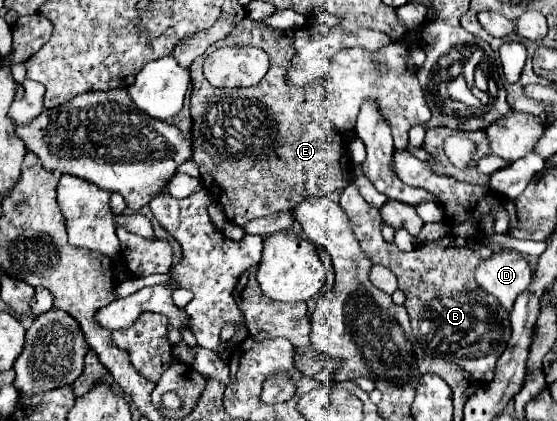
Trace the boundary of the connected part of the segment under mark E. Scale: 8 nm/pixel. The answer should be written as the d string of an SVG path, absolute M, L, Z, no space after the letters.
M244 18L244 20L242 20L242 22L240 22L240 24L238 24L238 26L236 26L236 28L234 28L234 30L232 30L232 34L230 34L230 36L228 36L228 44L232 44L232 46L258 46L258 48L264 48L264 52L266 52L266 54L268 54L268 56L270 56L270 70L268 70L268 74L266 74L266 76L264 76L264 78L262 78L262 82L260 82L260 84L256 84L256 86L252 86L252 88L214 88L214 86L212 86L212 84L210 84L210 82L206 82L206 78L204 78L204 76L202 76L202 62L204 62L204 56L198 56L198 58L196 58L196 60L194 60L194 62L192 62L192 66L190 66L190 82L192 82L192 92L190 92L190 116L192 116L192 136L194 136L194 156L192 156L192 158L194 158L194 162L196 162L196 164L198 164L198 166L200 166L200 178L202 178L202 184L204 184L204 188L206 188L206 190L208 190L208 192L210 192L210 194L212 194L212 198L214 198L214 200L216 200L216 202L218 202L218 204L222 204L222 210L224 210L224 212L226 212L226 218L228 218L228 220L230 220L230 222L234 222L234 224L236 224L236 226L240 226L240 228L242 228L242 226L246 226L246 224L248 224L248 222L250 222L250 220L256 220L256 218L260 218L260 216L266 216L266 214L276 214L276 212L282 212L282 210L294 210L294 208L296 208L296 206L298 206L298 204L302 204L302 200L308 200L308 198L310 198L310 196L328 196L328 195L329 195L329 196L331 196L331 198L332 198L332 197L333 197L333 199L335 199L335 196L338 196L338 197L337 197L337 199L339 199L339 195L334 195L334 194L335 194L335 193L336 193L336 192L338 192L338 191L341 191L341 190L343 190L343 189L344 189L344 186L346 186L346 184L350 184L350 176L348 176L348 158L346 158L346 138L344 138L344 136L342 136L342 134L340 134L340 132L336 132L336 128L334 128L334 126L332 126L332 122L330 122L330 118L328 118L328 114L327 114L327 110L326 110L326 100L325 100L325 89L324 89L324 87L323 87L323 81L324 81L324 80L323 80L323 78L318 78L318 80L314 80L314 82L312 82L312 84L308 84L308 86L304 86L304 88L296 88L296 86L294 86L294 84L290 84L290 82L288 82L288 80L286 80L286 72L288 72L288 68L290 68L290 64L292 64L292 58L294 58L294 30L274 30L274 28L266 28L266 26L262 26L262 24L260 24L260 22L256 22L256 20L252 20L252 18Z

